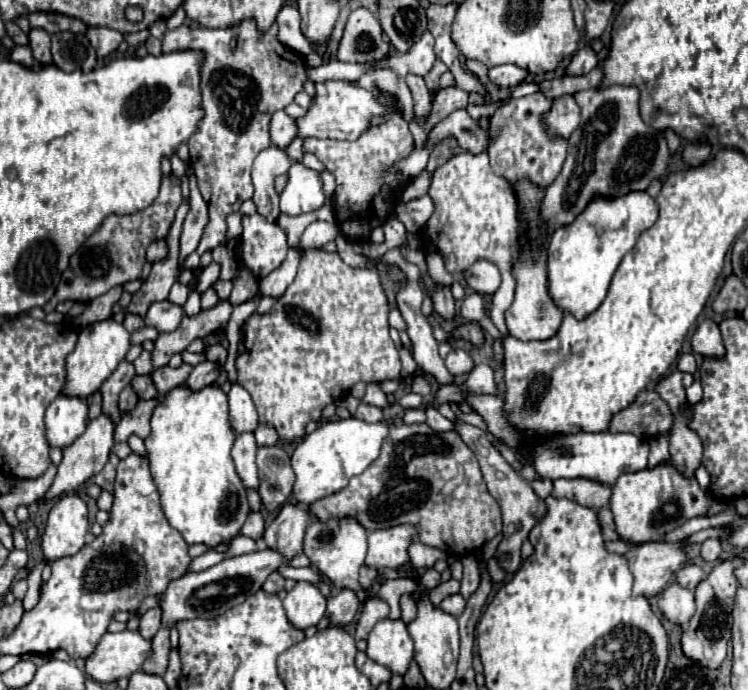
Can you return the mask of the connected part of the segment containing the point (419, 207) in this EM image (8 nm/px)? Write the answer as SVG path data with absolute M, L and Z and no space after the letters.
M424 195L420 199L408 201L404 205L398 203L394 207L394 217L398 217L406 225L406 229L410 233L416 233L428 221L432 211L434 211L434 203L432 203L432 199L428 195Z

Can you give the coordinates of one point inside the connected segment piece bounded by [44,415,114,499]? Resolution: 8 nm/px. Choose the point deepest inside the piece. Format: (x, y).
(87, 456)

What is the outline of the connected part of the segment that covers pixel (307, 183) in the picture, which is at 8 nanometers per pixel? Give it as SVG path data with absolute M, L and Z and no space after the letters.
M294 163L288 175L288 185L280 195L280 209L284 215L310 213L324 205L326 197L322 193L318 171L306 169L302 163Z

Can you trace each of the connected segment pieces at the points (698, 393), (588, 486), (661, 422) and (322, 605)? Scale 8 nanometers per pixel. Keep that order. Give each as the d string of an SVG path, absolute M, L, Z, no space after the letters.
M696 380L693 384L686 390L686 398L688 402L692 405L698 403L703 397L703 388L700 381Z
M556 479L552 497L570 499L582 503L582 507L604 507L610 501L612 489L590 479Z
M644 389L638 393L638 399L630 403L630 407L618 411L610 419L610 433L632 433L640 439L668 433L672 427L674 415L666 401L652 389Z
M298 581L294 589L284 597L282 601L286 609L286 617L294 627L308 629L312 625L318 625L318 621L324 617L326 611L326 597L306 581Z

